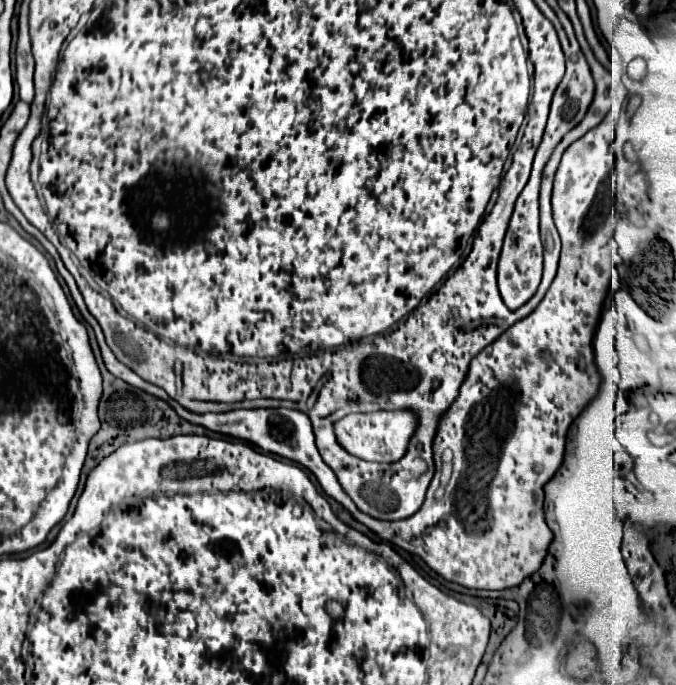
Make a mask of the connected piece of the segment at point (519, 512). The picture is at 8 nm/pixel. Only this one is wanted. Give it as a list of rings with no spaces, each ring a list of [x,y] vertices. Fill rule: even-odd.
[[[556,210],[554,222],[562,238],[562,254],[554,282],[532,314],[510,326],[510,330],[472,358],[456,400],[438,422],[440,428],[432,444],[436,472],[424,504],[416,514],[398,522],[374,520],[348,502],[334,472],[322,462],[314,446],[312,424],[304,412],[260,408],[224,414],[194,414],[184,410],[162,388],[154,388],[130,372],[130,368],[122,366],[100,336],[98,346],[102,360],[110,374],[168,402],[180,418],[212,432],[246,440],[264,452],[302,464],[316,476],[322,490],[342,504],[358,522],[368,526],[382,540],[392,542],[410,554],[418,554],[444,580],[476,590],[506,590],[538,572],[548,554],[552,530],[544,522],[542,488],[562,466],[566,432],[572,420],[596,398],[602,384],[602,376],[594,362],[592,338],[600,324],[602,304],[610,288],[612,264],[608,256],[608,238],[612,234],[608,232],[606,244],[602,242],[600,246],[592,242],[594,234],[608,224],[596,220],[596,224],[586,224],[578,232],[566,230],[566,212]],[[446,448],[454,452],[454,470],[444,496],[436,500],[434,492],[440,486],[442,466],[440,456]]]

